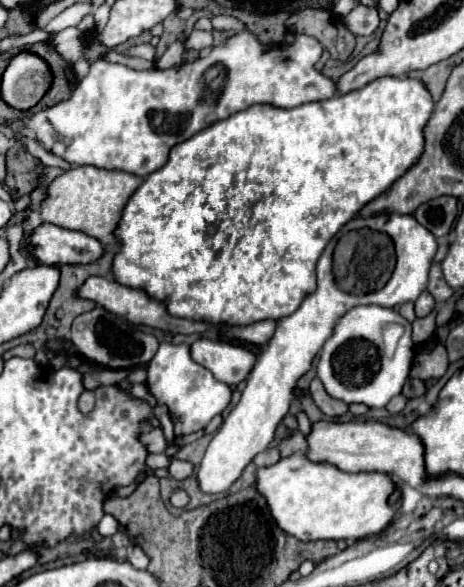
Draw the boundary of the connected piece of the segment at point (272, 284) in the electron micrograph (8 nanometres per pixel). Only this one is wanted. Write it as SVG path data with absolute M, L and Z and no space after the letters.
M382 76L366 84L364 88L352 90L344 96L332 96L324 102L310 102L296 108L274 108L274 106L250 106L226 120L220 120L190 140L172 148L166 166L152 172L142 186L134 192L130 202L122 212L122 220L116 228L116 236L120 240L120 252L114 258L112 272L116 280L130 288L140 288L148 292L148 296L166 304L172 316L188 318L188 320L204 320L216 326L246 326L260 320L280 320L290 316L300 302L314 292L316 288L316 262L332 240L332 236L360 212L370 200L386 192L392 182L396 182L408 168L412 168L422 152L424 152L424 126L432 116L434 100L422 80L416 78L396 78Z

